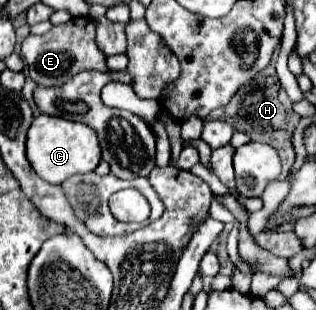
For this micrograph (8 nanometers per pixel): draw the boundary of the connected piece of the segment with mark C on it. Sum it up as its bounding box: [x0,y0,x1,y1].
[26,114,100,184]

